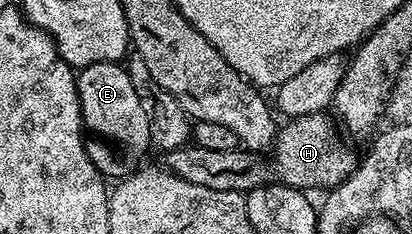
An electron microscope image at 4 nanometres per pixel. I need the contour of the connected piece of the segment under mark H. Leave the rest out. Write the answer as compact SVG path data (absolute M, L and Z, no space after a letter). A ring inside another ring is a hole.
M319 112L297 120L288 120L285 125L285 128L283 125L276 133L276 143L272 145L268 154L272 156L249 152L240 146L230 152L206 150L195 142L189 142L183 148L163 153L162 164L175 176L180 176L186 182L194 182L194 186L206 186L210 190L226 190L241 194L247 194L254 188L261 188L263 184L271 184L277 177L279 183L291 188L331 190L337 188L356 168L357 153L352 153L336 137L337 125L331 115Z

